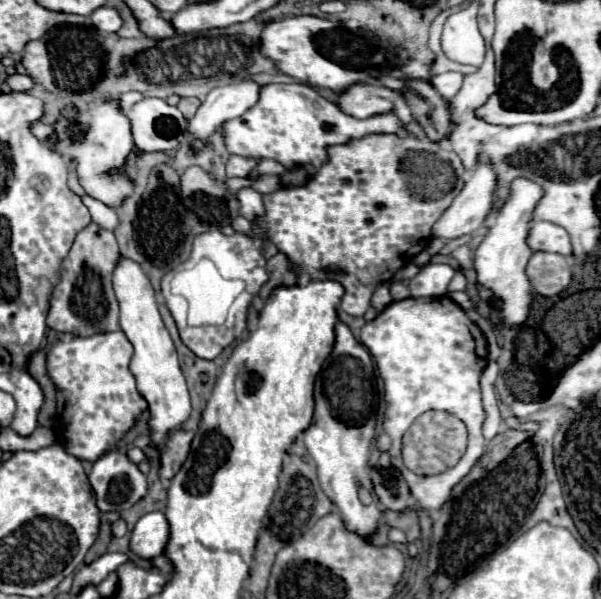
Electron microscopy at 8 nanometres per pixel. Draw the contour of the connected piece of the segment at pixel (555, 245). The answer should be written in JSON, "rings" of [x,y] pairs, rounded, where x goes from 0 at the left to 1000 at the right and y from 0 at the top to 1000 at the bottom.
{"rings":[[[890,369],[880,386],[880,412],[887,419],[917,419],[947,426],[950,422],[950,402],[937,379],[913,372],[913,369]]]}

